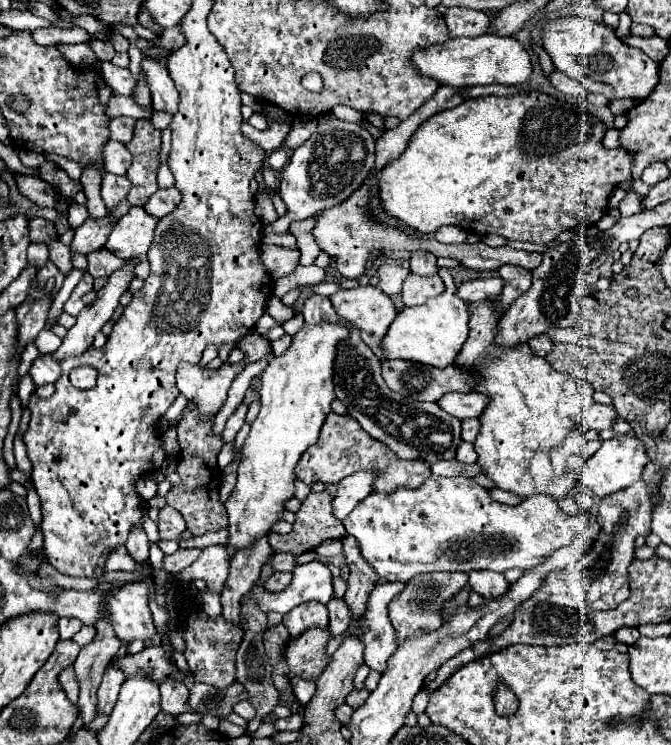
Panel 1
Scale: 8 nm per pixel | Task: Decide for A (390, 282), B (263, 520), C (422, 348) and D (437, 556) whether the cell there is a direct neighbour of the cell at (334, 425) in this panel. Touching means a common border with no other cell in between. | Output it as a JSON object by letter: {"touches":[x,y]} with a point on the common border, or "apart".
{"A":"apart","B":{"touches":[310,445]},"C":"apart","D":{"touches":[404,487]}}

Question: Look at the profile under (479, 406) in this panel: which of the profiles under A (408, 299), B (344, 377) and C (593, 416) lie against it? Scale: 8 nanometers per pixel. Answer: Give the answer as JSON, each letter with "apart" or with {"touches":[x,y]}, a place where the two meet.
{"A":"apart","B":{"touches":[447,412]},"C":"apart"}

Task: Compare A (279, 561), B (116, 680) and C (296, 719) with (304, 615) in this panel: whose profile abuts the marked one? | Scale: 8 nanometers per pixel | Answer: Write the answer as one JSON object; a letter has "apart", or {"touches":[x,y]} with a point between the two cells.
{"A":"apart","B":"apart","C":"apart"}

